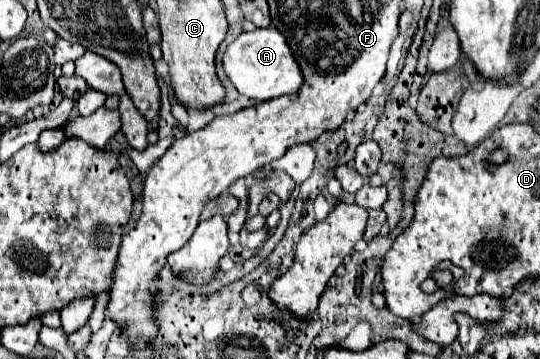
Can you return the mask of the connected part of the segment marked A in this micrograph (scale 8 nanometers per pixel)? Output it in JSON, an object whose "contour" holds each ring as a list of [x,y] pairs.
{"contour":[[[275,27],[267,29],[253,29],[247,33],[241,33],[225,51],[223,55],[223,67],[231,83],[241,95],[247,95],[255,101],[269,101],[273,97],[281,95],[293,95],[301,89],[303,75],[299,63],[293,59],[293,51],[289,51],[289,45],[285,43],[285,37],[281,31],[275,31]]]}

